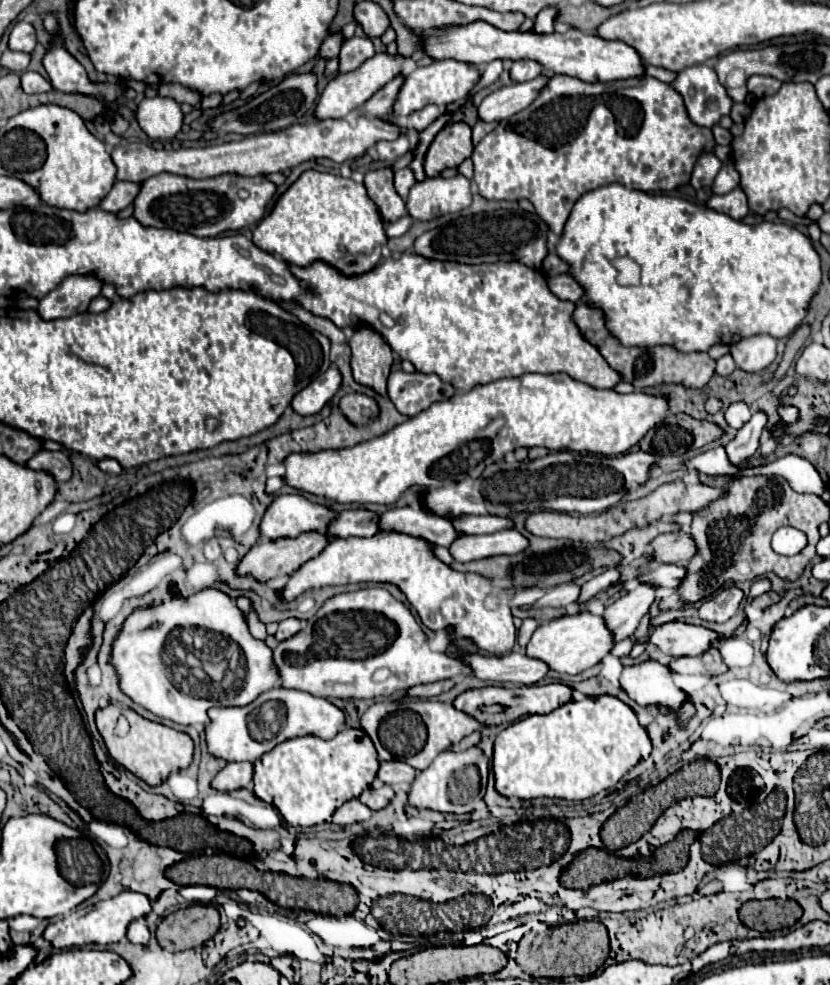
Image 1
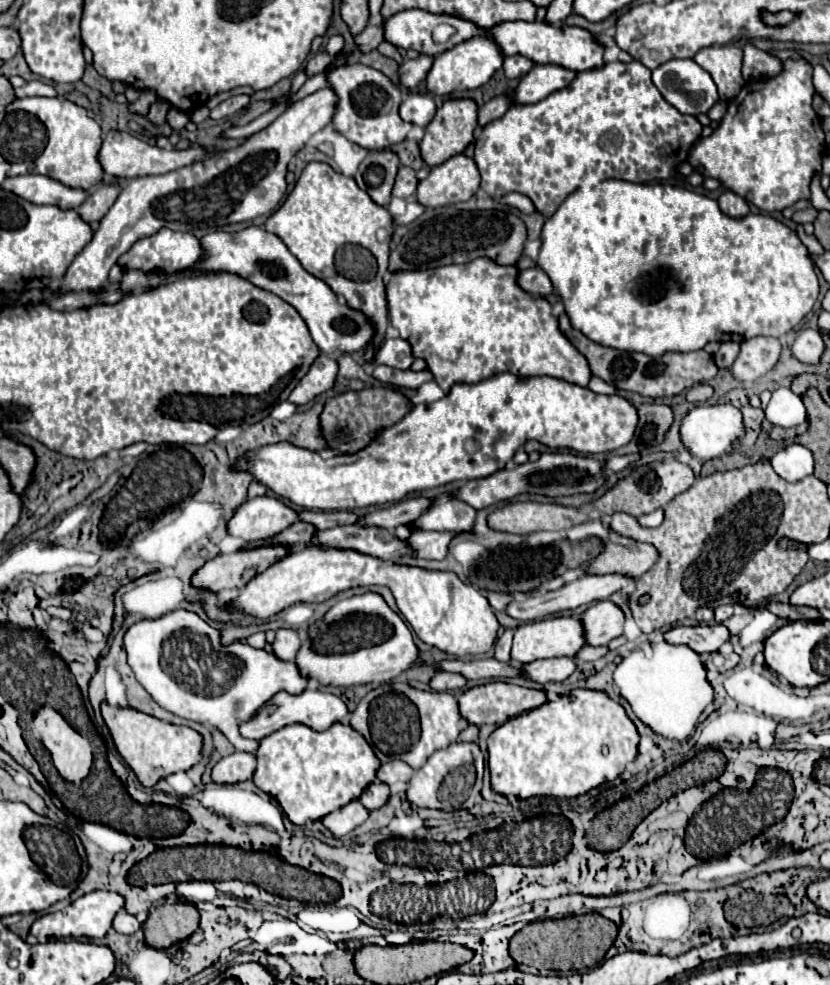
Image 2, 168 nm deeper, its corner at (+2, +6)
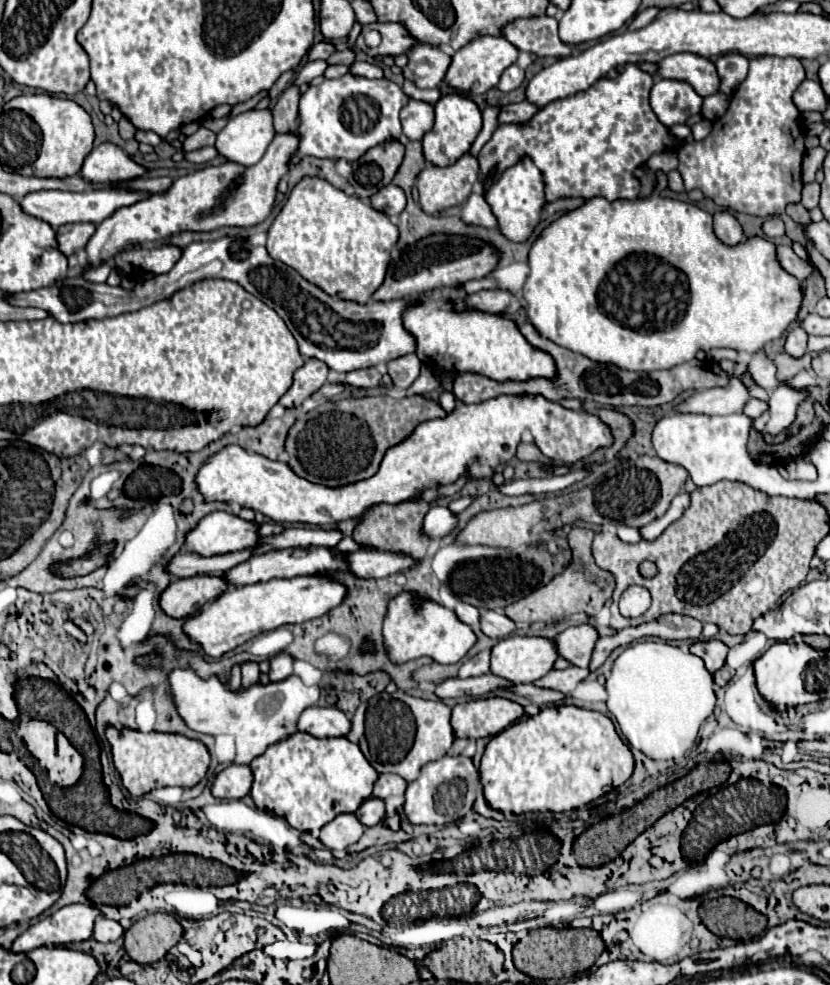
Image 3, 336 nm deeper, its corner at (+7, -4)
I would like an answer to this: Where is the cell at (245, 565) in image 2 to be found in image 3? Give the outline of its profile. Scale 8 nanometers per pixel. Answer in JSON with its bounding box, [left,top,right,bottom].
[159,574,227,620]

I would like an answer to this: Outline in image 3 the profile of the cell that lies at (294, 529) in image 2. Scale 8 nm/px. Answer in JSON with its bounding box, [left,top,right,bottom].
[165,550,253,581]

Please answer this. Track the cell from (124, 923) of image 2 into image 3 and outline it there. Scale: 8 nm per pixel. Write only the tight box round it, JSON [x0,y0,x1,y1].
[93,916,123,942]

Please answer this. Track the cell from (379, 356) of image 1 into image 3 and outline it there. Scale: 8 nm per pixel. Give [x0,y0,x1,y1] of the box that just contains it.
[267,178,399,304]

